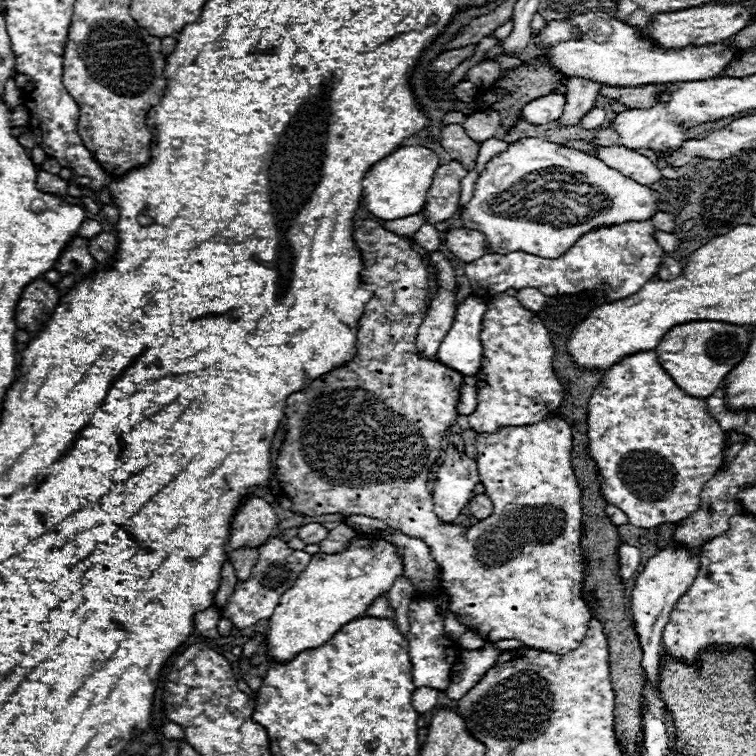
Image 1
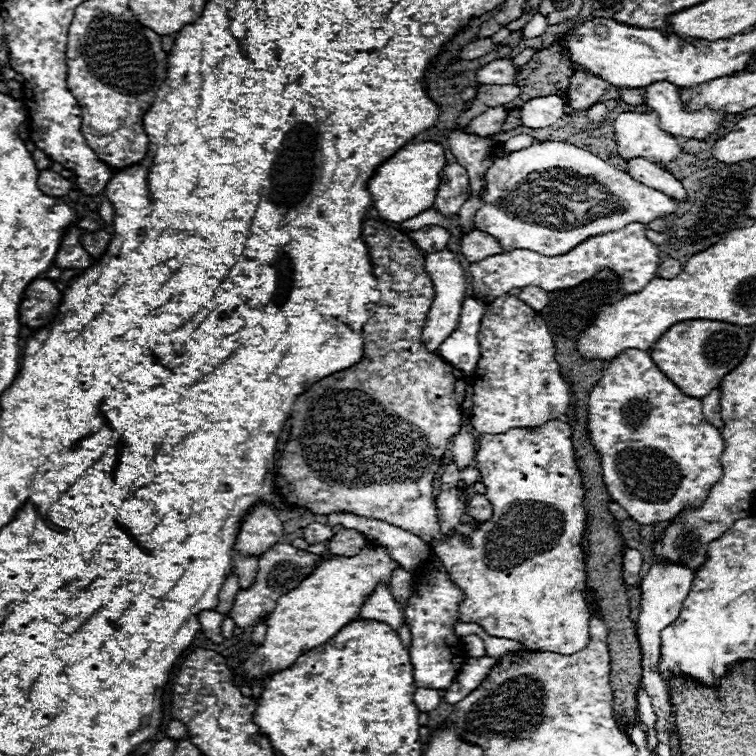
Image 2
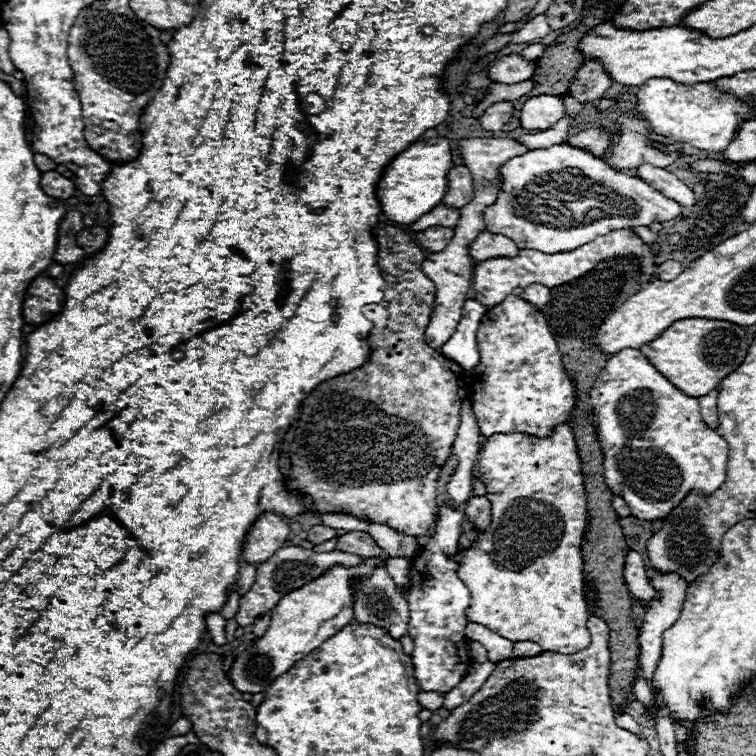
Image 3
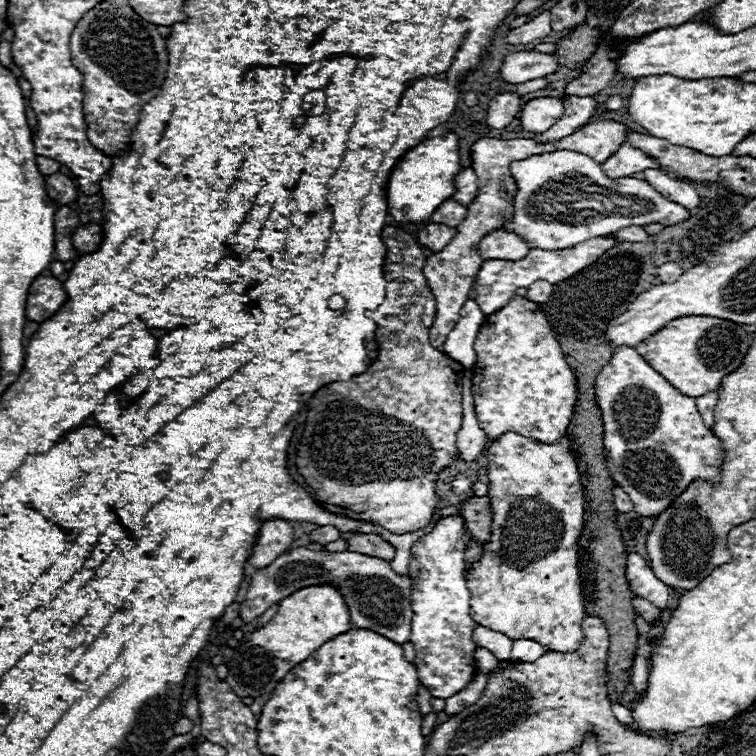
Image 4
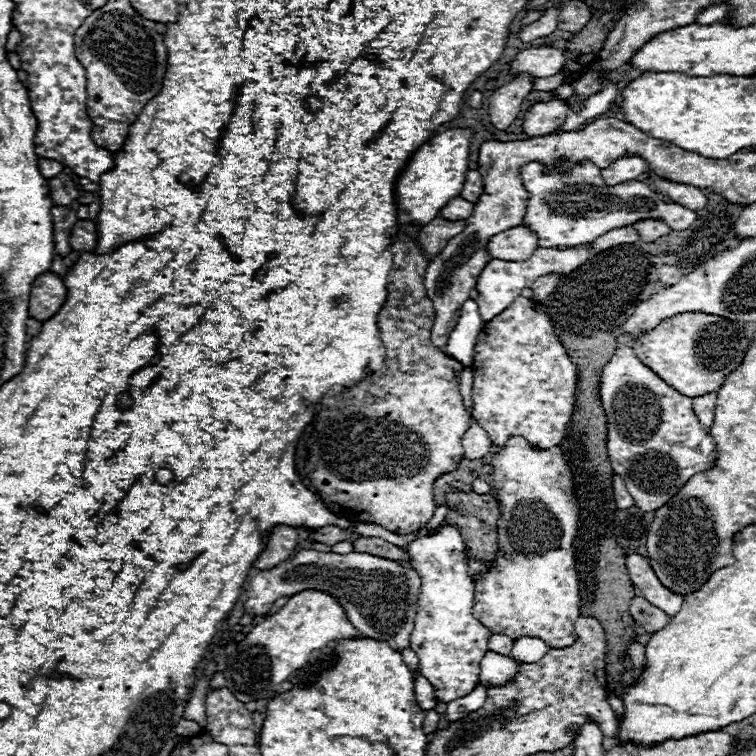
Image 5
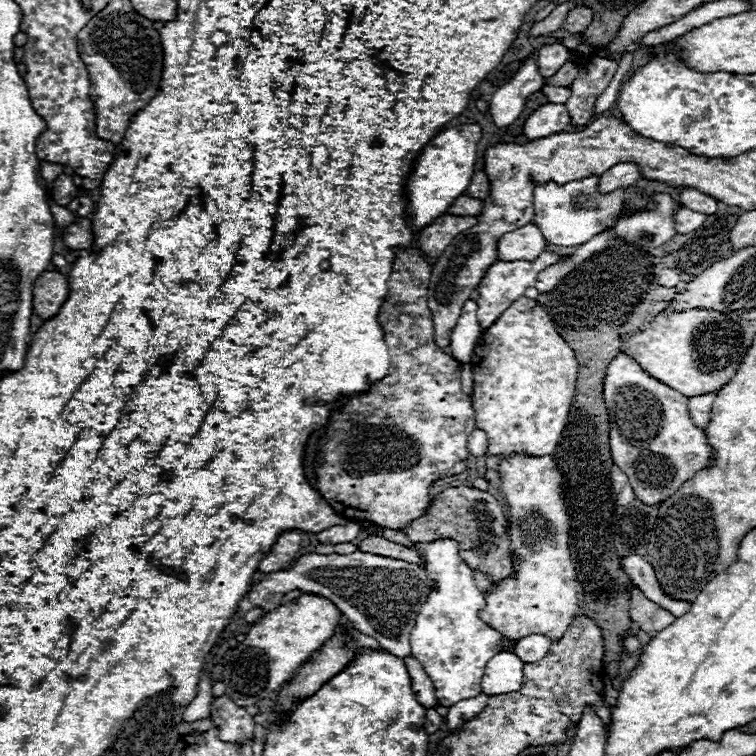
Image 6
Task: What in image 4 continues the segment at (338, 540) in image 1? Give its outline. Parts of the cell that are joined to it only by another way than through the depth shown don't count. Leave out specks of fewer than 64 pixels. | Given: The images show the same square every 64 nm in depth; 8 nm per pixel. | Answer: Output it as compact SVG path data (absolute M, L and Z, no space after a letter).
M350 534L346 542L348 542L348 550L366 556L376 556L382 560L392 560L396 556L396 548L376 534Z

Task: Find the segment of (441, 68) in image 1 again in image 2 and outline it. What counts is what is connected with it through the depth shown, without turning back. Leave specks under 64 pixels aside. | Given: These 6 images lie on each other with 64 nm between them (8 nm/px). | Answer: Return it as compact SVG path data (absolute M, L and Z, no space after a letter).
M482 38L482 40L474 42L474 44L468 44L458 56L460 56L462 60L474 60L474 58L480 58L480 56L492 52L492 50L494 50L492 38Z

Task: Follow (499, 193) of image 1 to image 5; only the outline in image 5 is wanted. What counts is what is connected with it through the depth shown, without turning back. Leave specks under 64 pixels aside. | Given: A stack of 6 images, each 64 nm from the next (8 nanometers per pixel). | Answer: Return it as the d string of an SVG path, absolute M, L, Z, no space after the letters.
M532 162L522 168L522 180L524 188L530 192L524 226L530 226L538 234L538 246L544 248L580 246L614 228L622 228L644 218L664 218L672 230L688 230L698 220L694 210L664 202L656 192L638 180L618 184L616 188L604 188L600 168L592 162L572 168L572 174L568 176L542 174L542 166Z

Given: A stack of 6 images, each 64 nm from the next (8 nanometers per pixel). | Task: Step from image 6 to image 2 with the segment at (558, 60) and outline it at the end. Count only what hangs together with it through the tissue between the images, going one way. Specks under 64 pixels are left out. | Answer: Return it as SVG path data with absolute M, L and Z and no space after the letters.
M502 58L486 64L476 72L476 80L480 84L514 84L520 68L514 66L512 58Z

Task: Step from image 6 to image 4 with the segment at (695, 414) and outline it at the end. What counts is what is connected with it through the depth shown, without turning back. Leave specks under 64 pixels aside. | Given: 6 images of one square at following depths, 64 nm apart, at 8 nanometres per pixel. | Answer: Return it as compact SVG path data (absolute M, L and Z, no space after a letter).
M708 392L706 396L696 398L696 408L702 416L702 422L712 428L714 426L714 406L716 406L716 392Z

